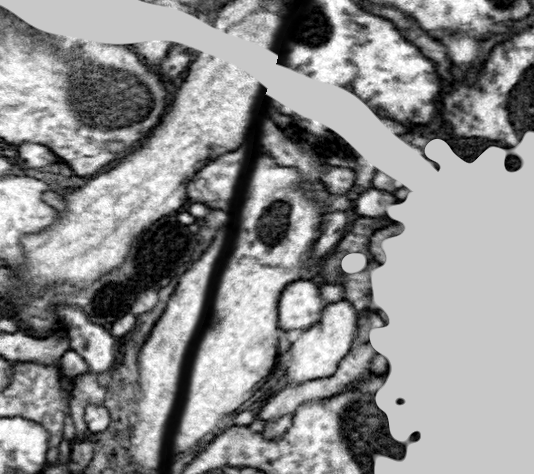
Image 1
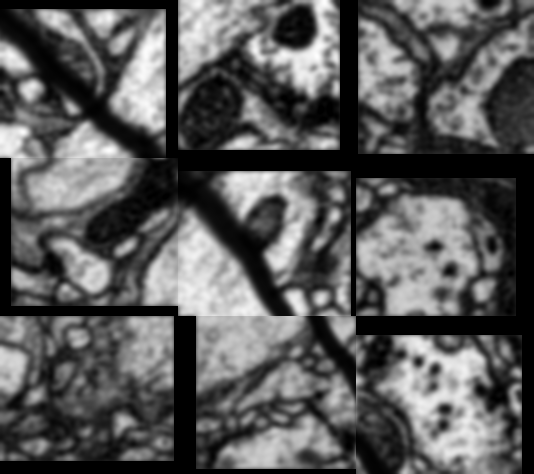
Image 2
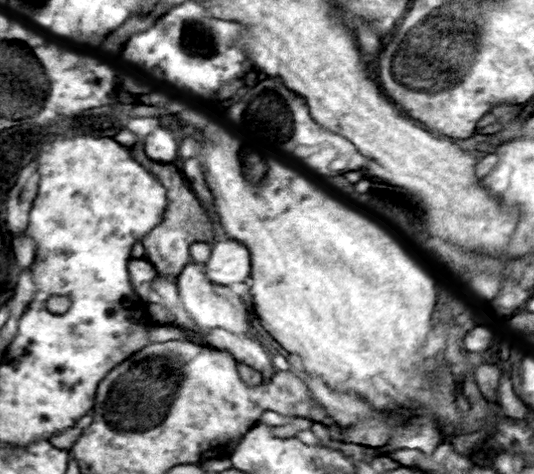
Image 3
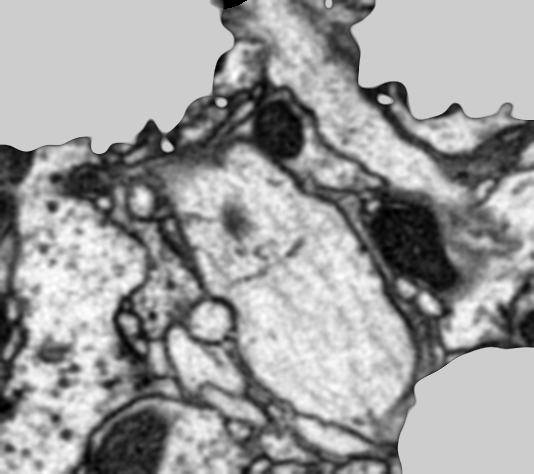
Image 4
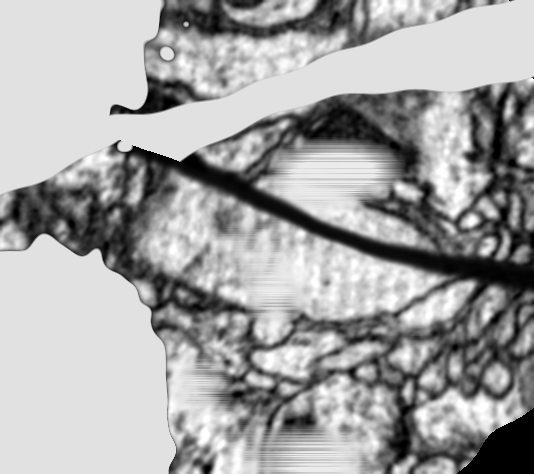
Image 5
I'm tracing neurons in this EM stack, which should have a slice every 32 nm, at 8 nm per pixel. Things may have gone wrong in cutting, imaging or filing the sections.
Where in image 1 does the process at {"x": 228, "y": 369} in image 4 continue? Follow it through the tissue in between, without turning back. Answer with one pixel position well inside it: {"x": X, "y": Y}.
{"x": 317, "y": 351}

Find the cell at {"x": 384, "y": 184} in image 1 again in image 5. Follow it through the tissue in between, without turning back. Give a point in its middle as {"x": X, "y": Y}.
{"x": 224, "y": 334}

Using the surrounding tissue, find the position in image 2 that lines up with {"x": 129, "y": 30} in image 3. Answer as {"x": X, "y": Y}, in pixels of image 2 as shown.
{"x": 385, "y": 15}

